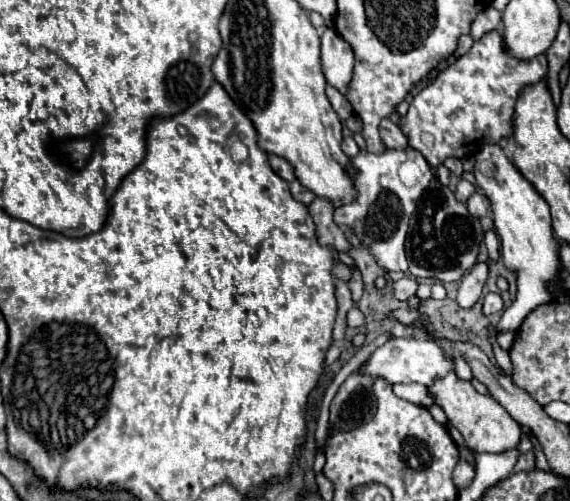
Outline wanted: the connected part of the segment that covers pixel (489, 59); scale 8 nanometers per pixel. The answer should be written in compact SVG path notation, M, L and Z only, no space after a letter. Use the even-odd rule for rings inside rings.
M495 29L485 33L473 47L461 55L453 65L443 69L409 105L405 117L399 119L399 129L407 135L409 147L417 149L433 167L437 167L447 157L469 157L481 151L483 145L495 145L503 137L513 135L513 117L515 117L515 103L519 93L527 85L537 85L547 75L547 57L541 53L533 59L517 59L509 55L505 49L503 35Z

